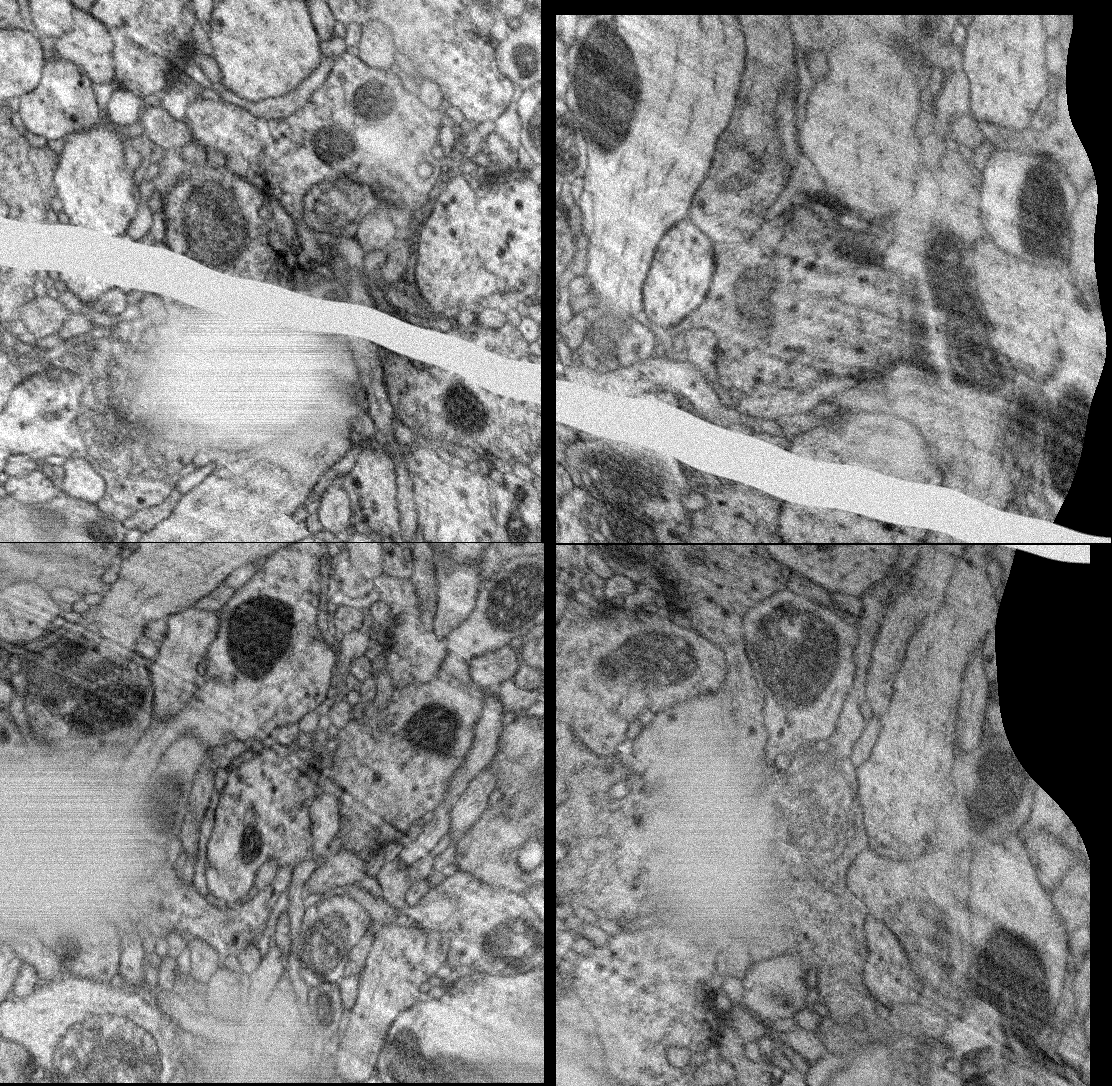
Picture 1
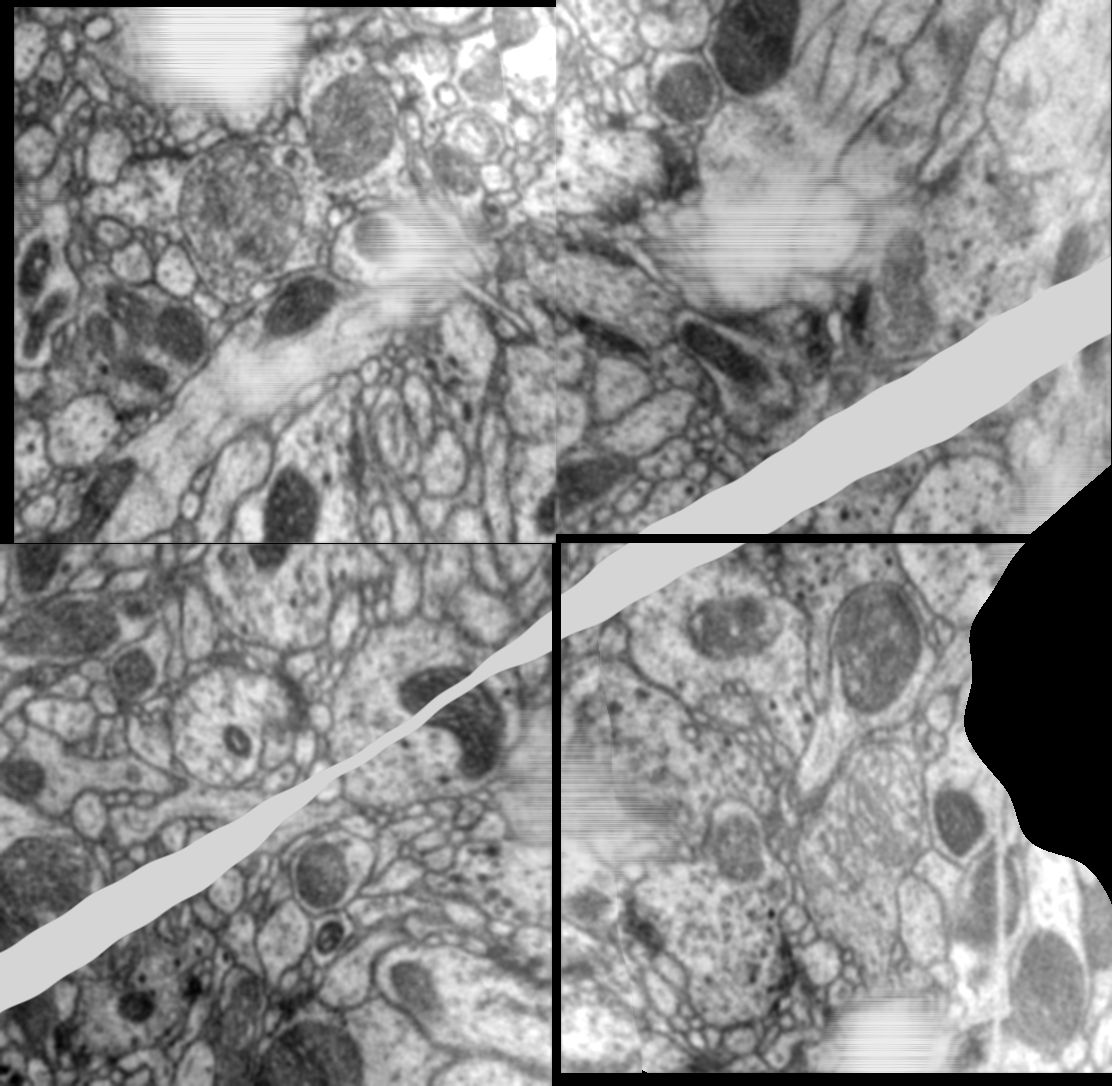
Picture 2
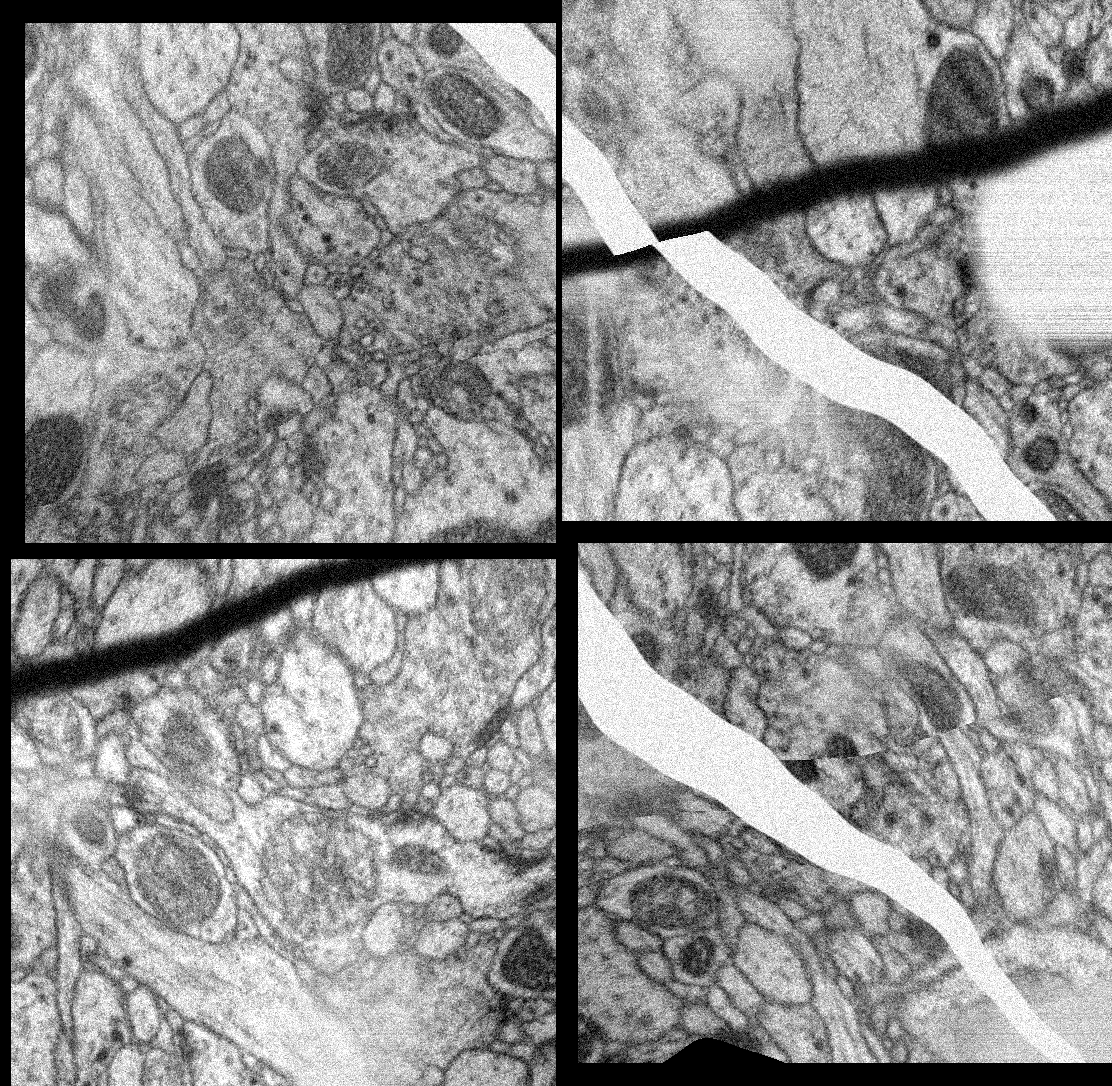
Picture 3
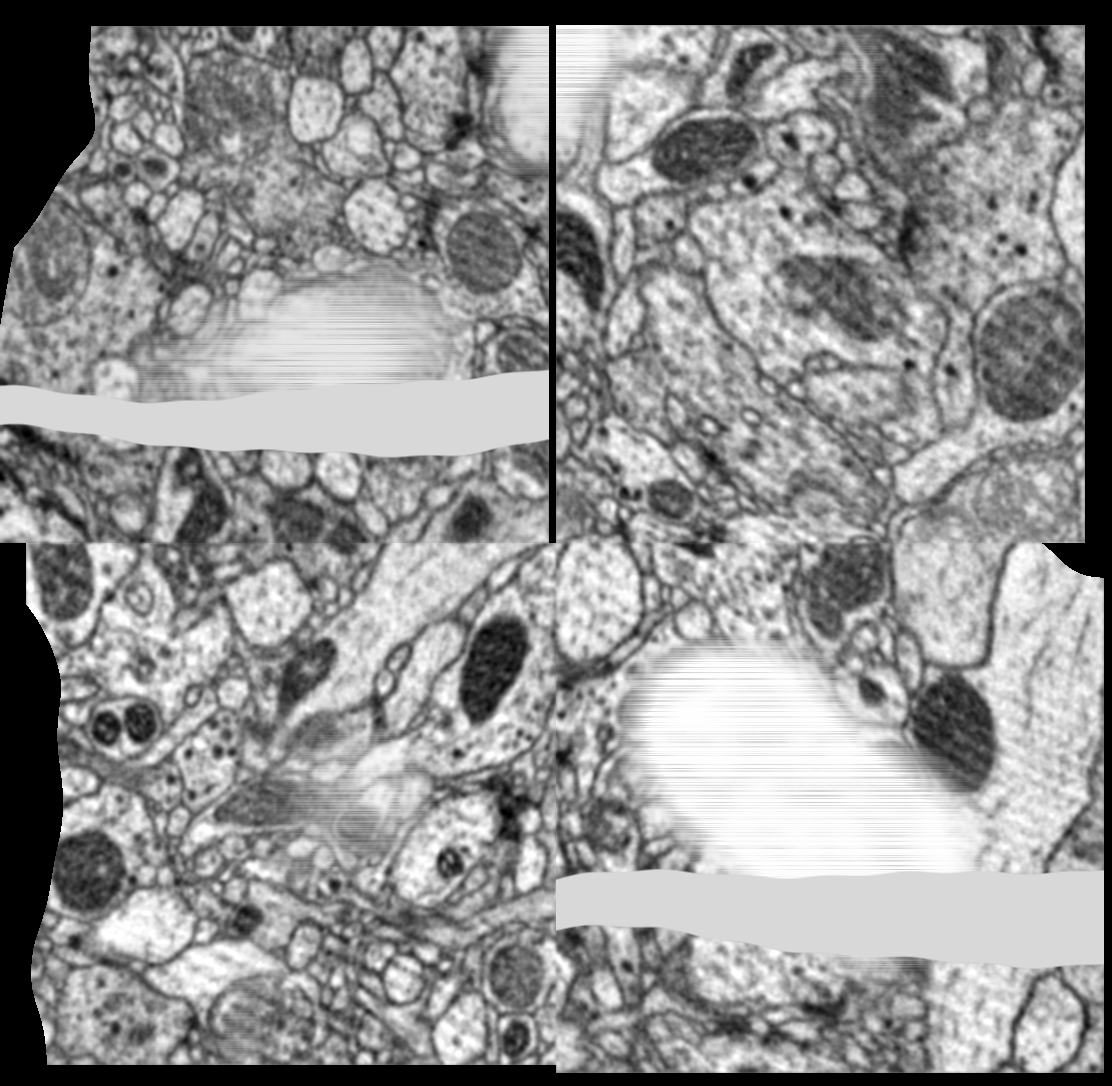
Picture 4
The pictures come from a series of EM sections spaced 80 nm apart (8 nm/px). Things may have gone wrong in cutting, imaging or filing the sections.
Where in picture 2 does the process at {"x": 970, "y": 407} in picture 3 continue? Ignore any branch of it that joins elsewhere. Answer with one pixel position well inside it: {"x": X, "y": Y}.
{"x": 663, "y": 417}

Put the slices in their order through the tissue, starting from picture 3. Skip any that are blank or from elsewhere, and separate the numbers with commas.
3, 1, 4, 2

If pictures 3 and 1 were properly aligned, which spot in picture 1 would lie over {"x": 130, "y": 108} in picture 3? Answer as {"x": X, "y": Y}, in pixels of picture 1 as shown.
{"x": 911, "y": 571}

